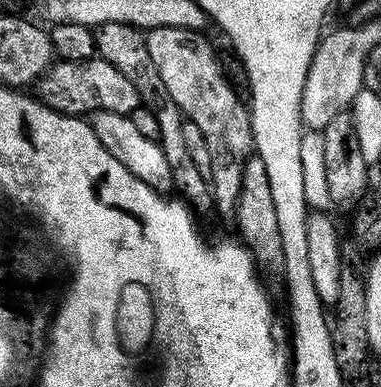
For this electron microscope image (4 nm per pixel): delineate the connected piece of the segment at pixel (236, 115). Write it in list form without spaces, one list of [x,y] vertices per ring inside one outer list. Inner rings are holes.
[[[161,27],[145,32],[145,37],[148,53],[152,53],[155,69],[164,80],[168,93],[172,93],[172,101],[176,101],[183,116],[189,122],[191,119],[195,129],[202,134],[202,143],[210,158],[208,182],[212,188],[213,206],[218,206],[220,214],[233,216],[238,206],[244,169],[254,151],[247,104],[238,100],[205,34],[188,29]]]

